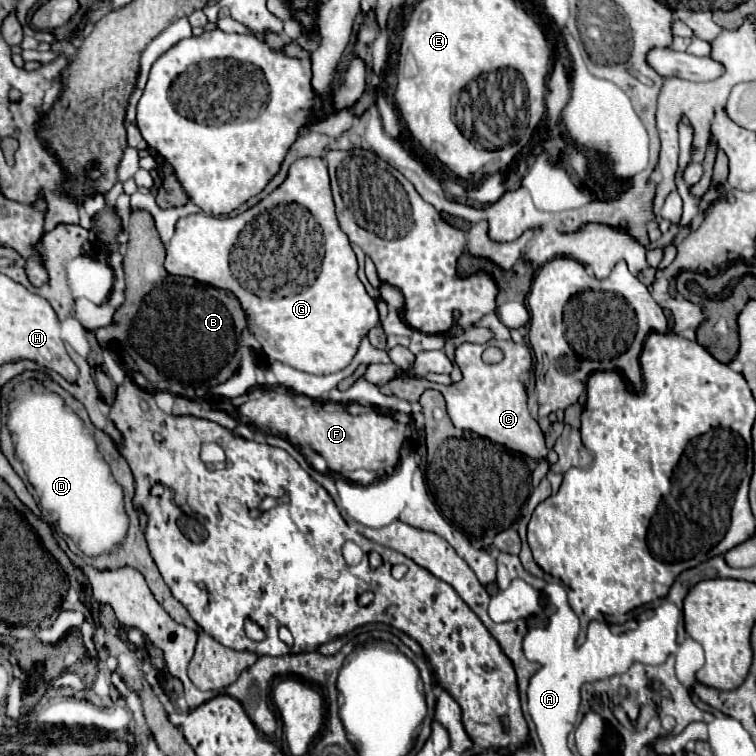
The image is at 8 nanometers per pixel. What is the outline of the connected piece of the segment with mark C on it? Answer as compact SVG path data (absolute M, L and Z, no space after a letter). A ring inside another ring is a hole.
M493 339L487 345L463 343L455 351L455 359L463 367L463 381L461 383L437 385L437 383L429 383L423 377L399 375L399 377L391 379L389 383L385 383L381 387L381 391L385 395L397 395L407 401L419 401L419 397L425 389L437 389L443 393L443 397L447 401L447 411L449 411L449 417L455 427L473 431L481 437L487 437L495 443L501 443L511 451L517 451L525 457L531 457L533 461L543 459L549 453L549 449L545 445L545 435L543 435L541 427L537 425L537 421L529 413L525 385L519 375L519 367L533 367L533 357L531 357L529 347L519 345L515 341L497 341L497 339ZM489 345L495 345L503 351L505 357L501 363L485 365L481 361L481 351L485 351L485 347L489 347Z

